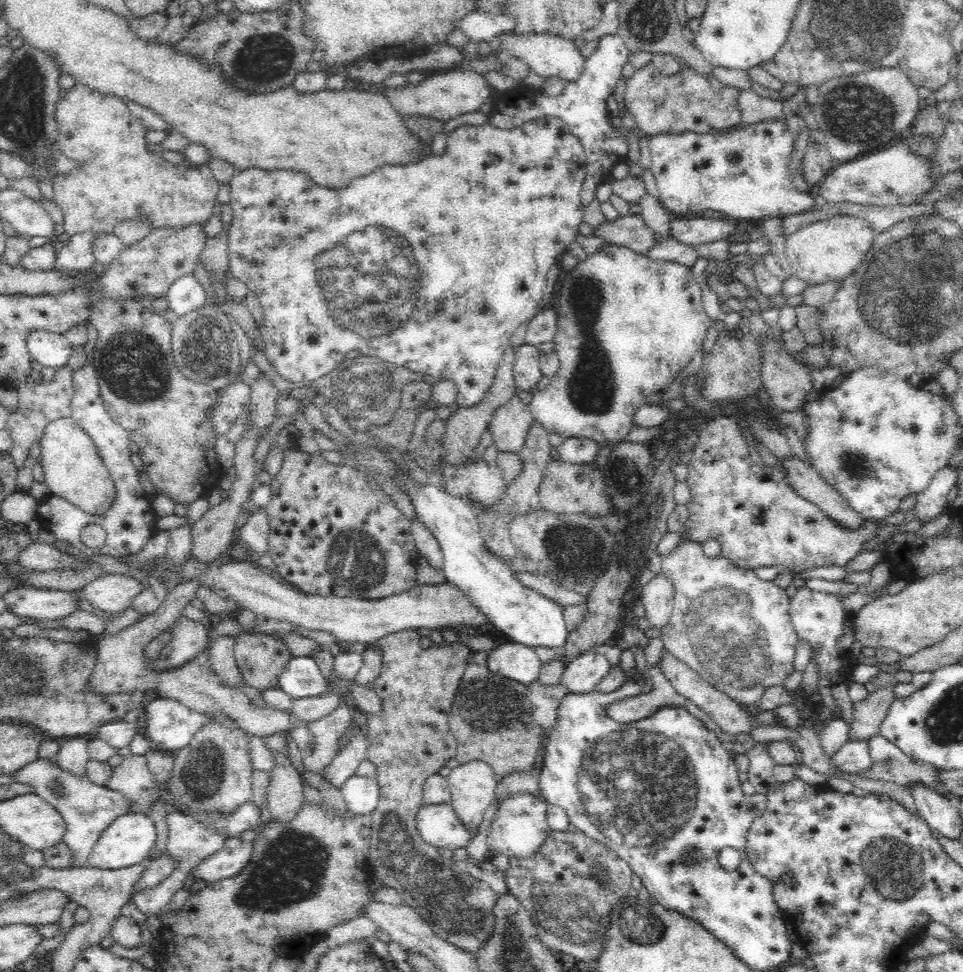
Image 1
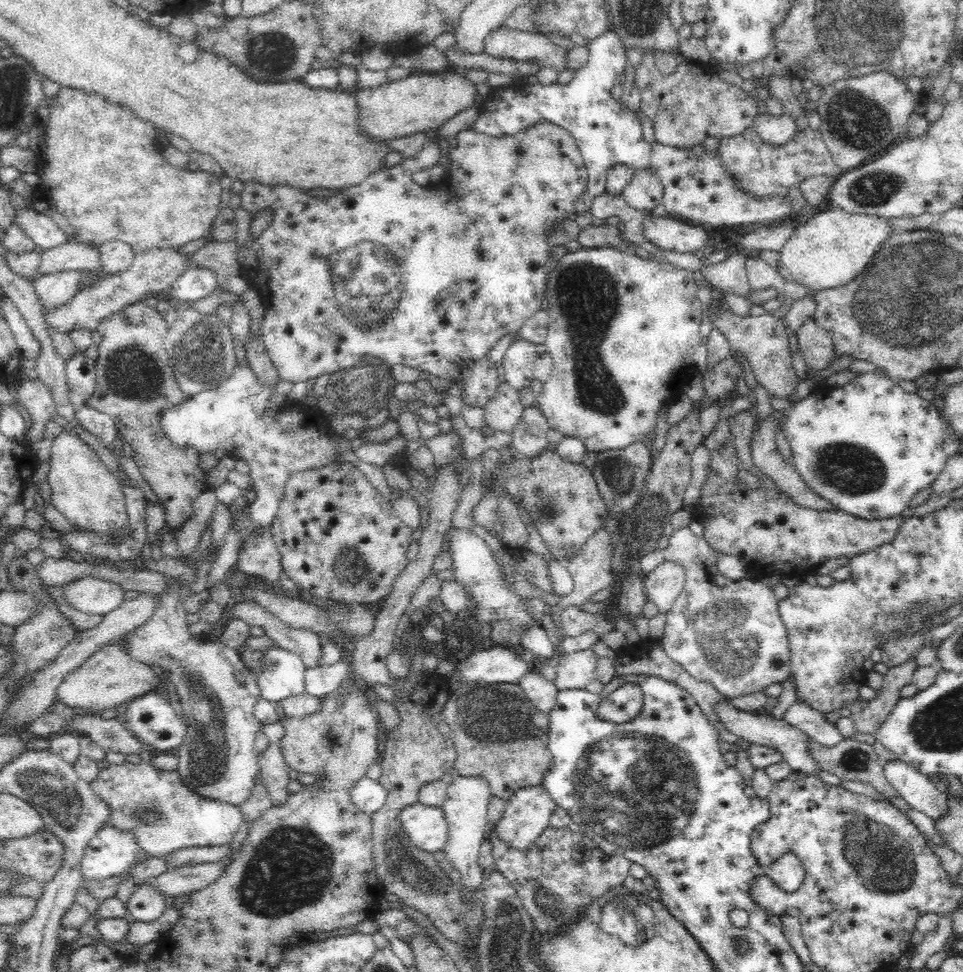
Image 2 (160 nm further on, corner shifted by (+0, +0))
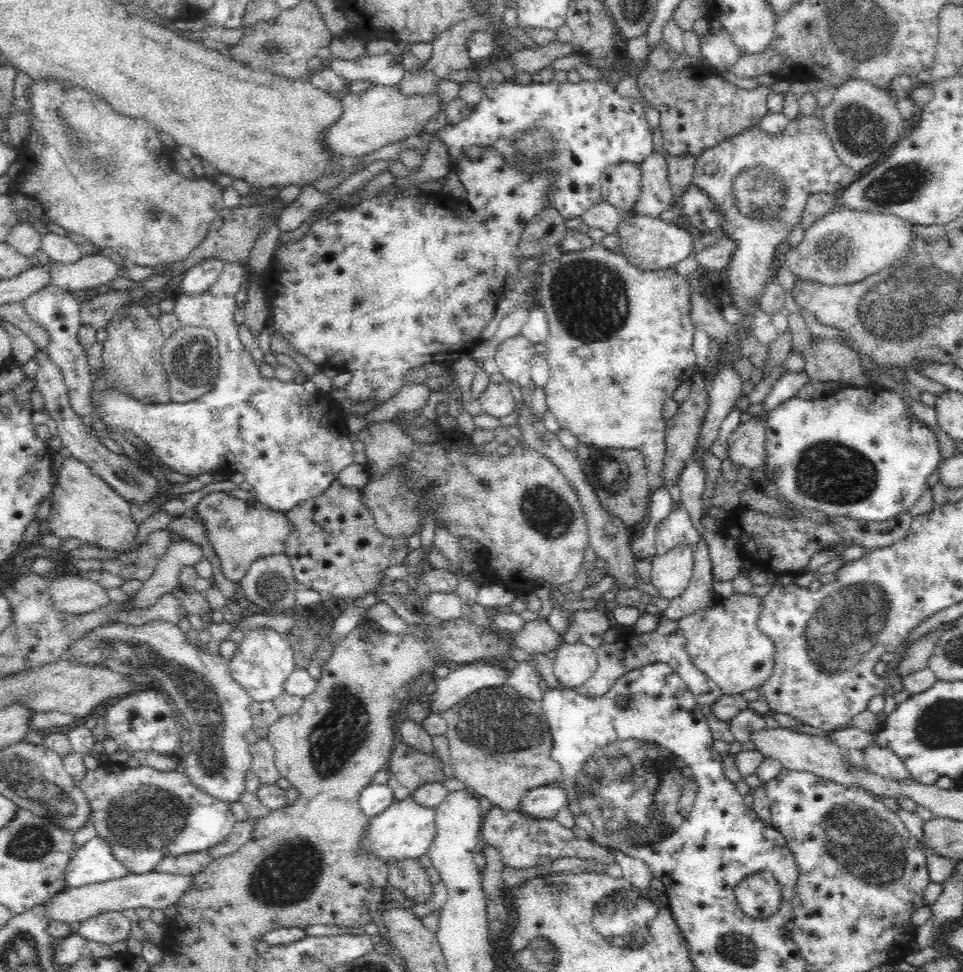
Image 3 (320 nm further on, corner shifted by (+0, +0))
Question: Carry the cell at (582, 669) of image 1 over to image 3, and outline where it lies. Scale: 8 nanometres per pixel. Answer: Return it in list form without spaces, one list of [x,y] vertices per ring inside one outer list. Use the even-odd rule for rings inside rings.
[[[564,644],[556,650],[553,672],[564,689],[582,686],[597,668],[596,651],[584,644]]]

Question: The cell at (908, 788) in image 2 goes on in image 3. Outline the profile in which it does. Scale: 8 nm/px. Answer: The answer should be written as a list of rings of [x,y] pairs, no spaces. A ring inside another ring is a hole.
[[[873,743],[863,749],[863,755],[864,762],[871,772],[896,782],[912,780],[900,757],[889,748],[880,747],[878,744]]]

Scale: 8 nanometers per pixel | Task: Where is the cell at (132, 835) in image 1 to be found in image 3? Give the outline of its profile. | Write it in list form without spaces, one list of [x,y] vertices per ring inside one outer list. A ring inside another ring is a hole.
[[[98,835],[75,851],[63,872],[70,888],[108,882],[126,874],[128,869],[114,858],[111,846]]]

